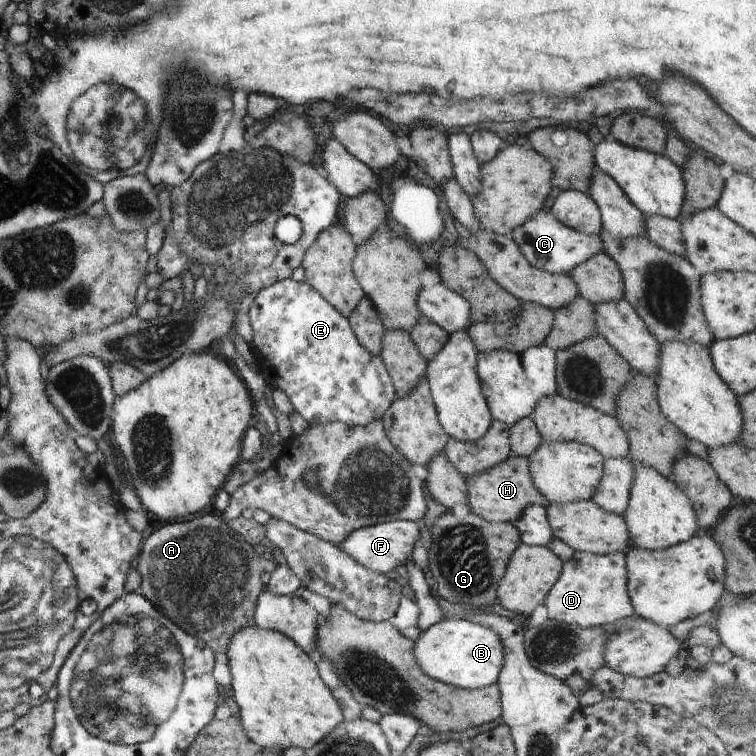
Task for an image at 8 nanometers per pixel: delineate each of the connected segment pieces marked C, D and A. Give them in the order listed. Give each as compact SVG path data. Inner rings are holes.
M545 208L528 216L522 224L516 226L510 238L531 266L554 275L570 275L579 265L604 251L600 234L588 235L570 229Z
M575 552L563 564L561 576L550 590L545 606L550 619L578 624L581 628L618 624L635 615L628 595L626 552L592 555Z
M208 510L202 514L192 516L187 520L177 520L175 522L166 522L159 530L154 530L153 534L150 534L149 538L146 538L146 542L141 546L141 551L138 558L137 570L141 572L142 584L136 588L135 593L140 594L143 598L146 598L155 608L158 610L158 617L164 622L172 622L177 625L181 630L184 630L189 636L198 638L198 641L205 643L214 654L228 653L229 643L240 630L247 627L254 627L255 624L255 609L257 601L260 598L260 594L264 590L262 583L262 574L264 572L272 573L278 564L274 559L266 560L263 556L258 555L254 548L244 540L240 534L237 534L222 518L222 515L217 511Z

